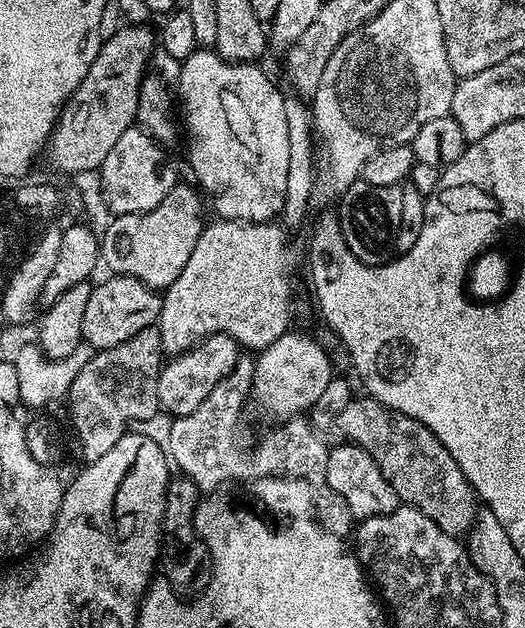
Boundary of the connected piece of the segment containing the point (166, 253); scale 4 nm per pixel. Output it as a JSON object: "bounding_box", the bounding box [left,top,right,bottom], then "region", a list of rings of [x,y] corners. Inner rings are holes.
{"bounding_box":[100,181,206,289],"region":[[[184,181],[177,182],[156,209],[146,213],[115,216],[111,220],[113,223],[105,229],[104,235],[102,231],[100,239],[100,257],[103,266],[108,266],[109,272],[134,277],[147,287],[167,289],[176,280],[178,273],[186,269],[186,261],[190,261],[190,253],[194,253],[194,245],[198,245],[198,237],[206,226],[204,207],[200,204],[201,192],[195,186],[192,187],[187,187]]]}

